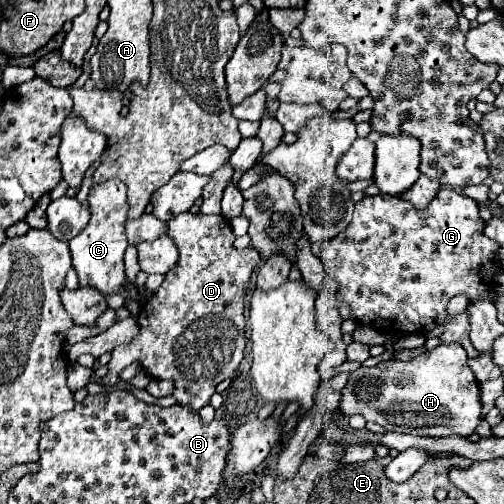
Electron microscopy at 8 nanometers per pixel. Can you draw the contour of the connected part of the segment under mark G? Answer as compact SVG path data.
M440 189L424 209L416 209L400 197L386 197L382 193L374 197L364 195L362 201L354 205L350 225L326 243L320 257L328 275L338 281L336 307L340 317L392 337L406 333L430 333L436 327L444 327L440 341L460 343L468 357L476 359L480 353L470 345L470 319L466 317L466 311L456 317L448 317L446 305L458 293L468 295L470 303L476 301L480 293L490 293L494 271L502 271L502 263L498 261L500 245L484 235L484 225L486 223L478 213L478 203L454 189Z

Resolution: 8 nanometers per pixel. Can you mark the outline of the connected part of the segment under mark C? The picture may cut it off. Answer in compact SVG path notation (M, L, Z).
M118 179L104 181L92 189L90 197L90 223L82 233L78 233L68 245L72 253L72 263L80 279L80 287L94 287L104 295L120 293L126 289L126 273L124 273L124 251L128 247L126 241L126 185Z

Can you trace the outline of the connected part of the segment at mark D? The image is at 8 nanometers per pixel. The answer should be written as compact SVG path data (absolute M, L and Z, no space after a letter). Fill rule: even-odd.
M180 213L178 217L168 221L168 237L178 247L180 261L174 269L166 273L164 283L154 293L154 297L140 307L140 315L138 315L140 333L136 335L136 339L130 345L122 345L112 351L112 359L106 365L108 373L102 379L102 385L106 389L114 389L116 385L120 385L122 369L134 361L140 361L142 367L154 379L172 379L176 383L174 397L178 399L180 405L190 405L194 411L200 411L214 395L216 385L232 377L242 361L244 345L246 345L244 295L248 289L250 275L260 261L260 255L252 247L236 249L232 245L236 237L230 229L230 223L222 215Z

